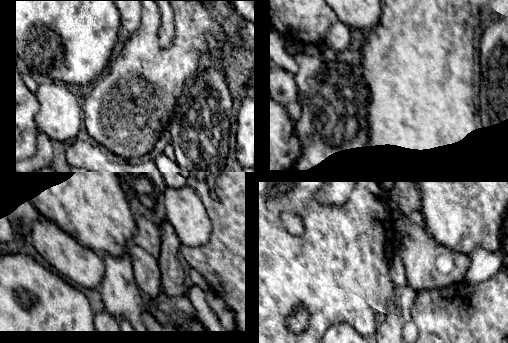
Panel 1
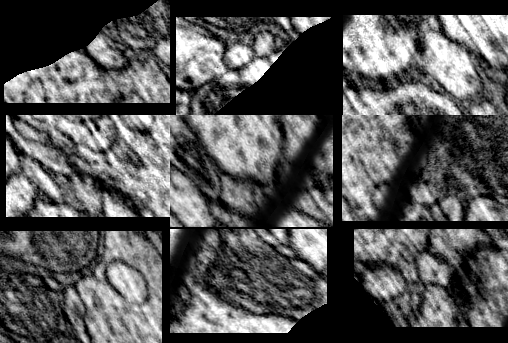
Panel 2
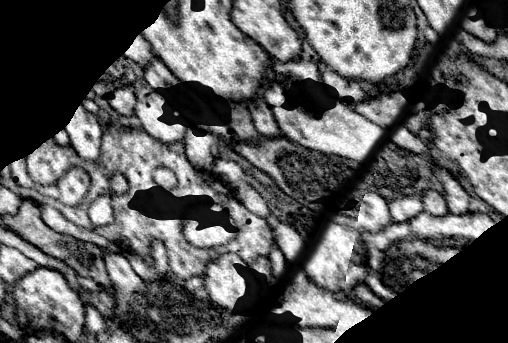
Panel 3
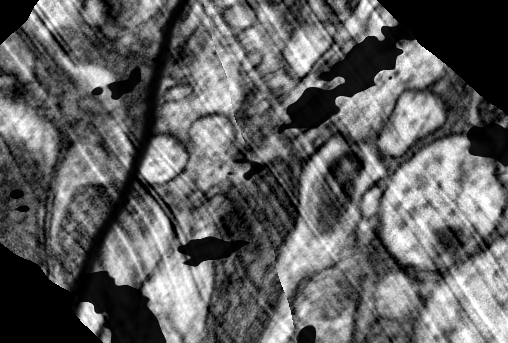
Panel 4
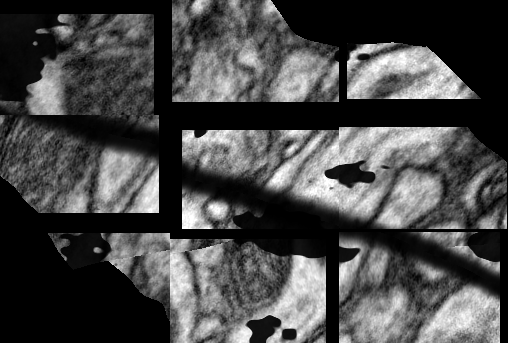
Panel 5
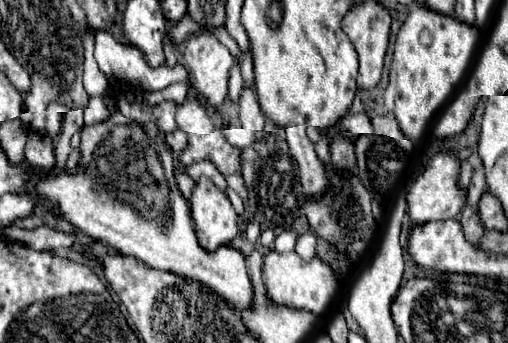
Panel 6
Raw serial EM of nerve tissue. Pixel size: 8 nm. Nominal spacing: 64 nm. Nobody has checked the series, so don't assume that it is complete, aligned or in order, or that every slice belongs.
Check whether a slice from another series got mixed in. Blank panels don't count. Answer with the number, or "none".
none

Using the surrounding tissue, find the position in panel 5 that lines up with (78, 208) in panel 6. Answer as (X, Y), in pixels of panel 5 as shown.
(45, 94)

